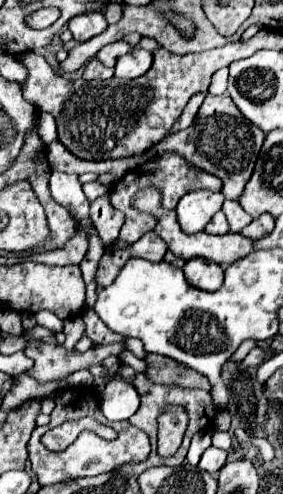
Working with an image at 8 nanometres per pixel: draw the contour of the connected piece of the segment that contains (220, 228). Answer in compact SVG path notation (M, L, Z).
M217 212L211 222L205 226L205 232L207 234L227 234L229 232L229 226L227 226L227 218L223 212Z

